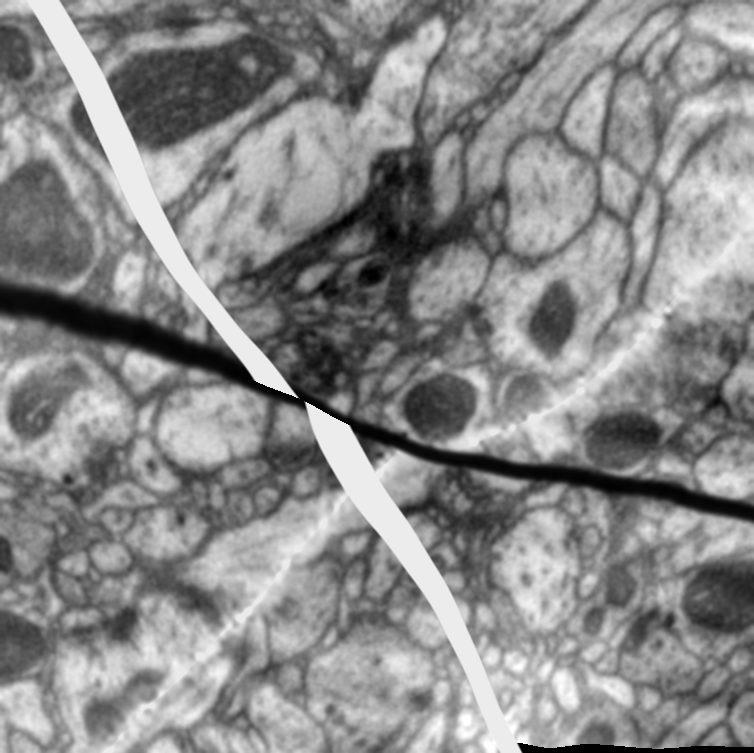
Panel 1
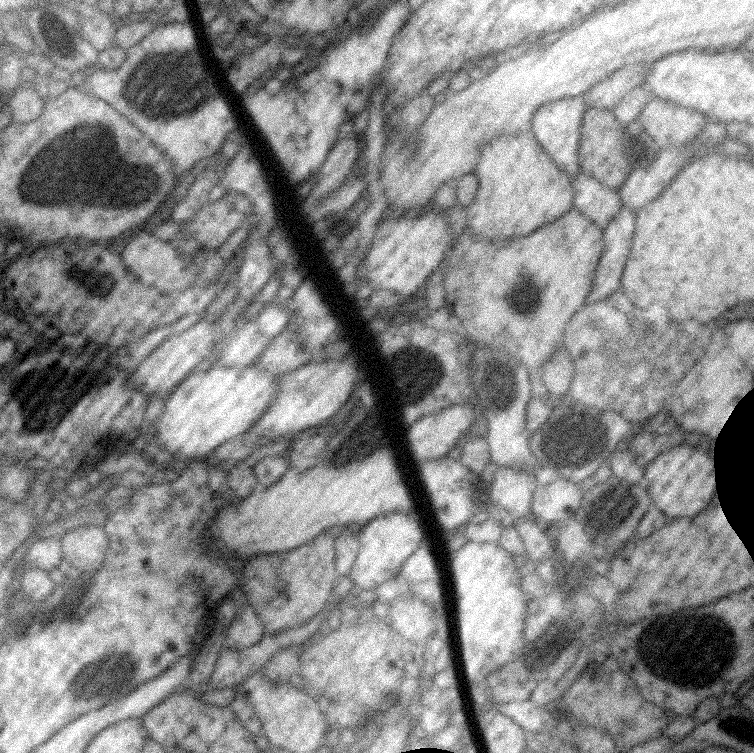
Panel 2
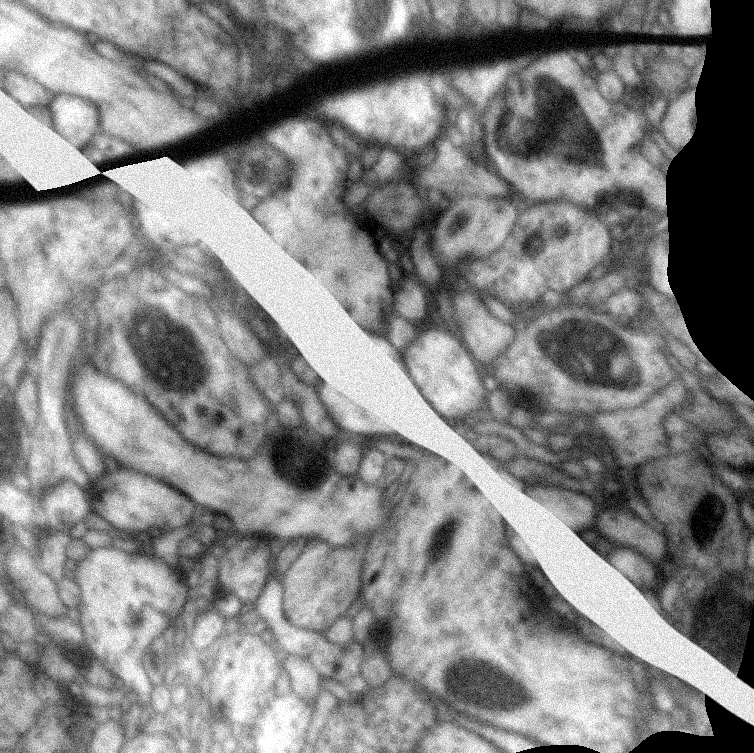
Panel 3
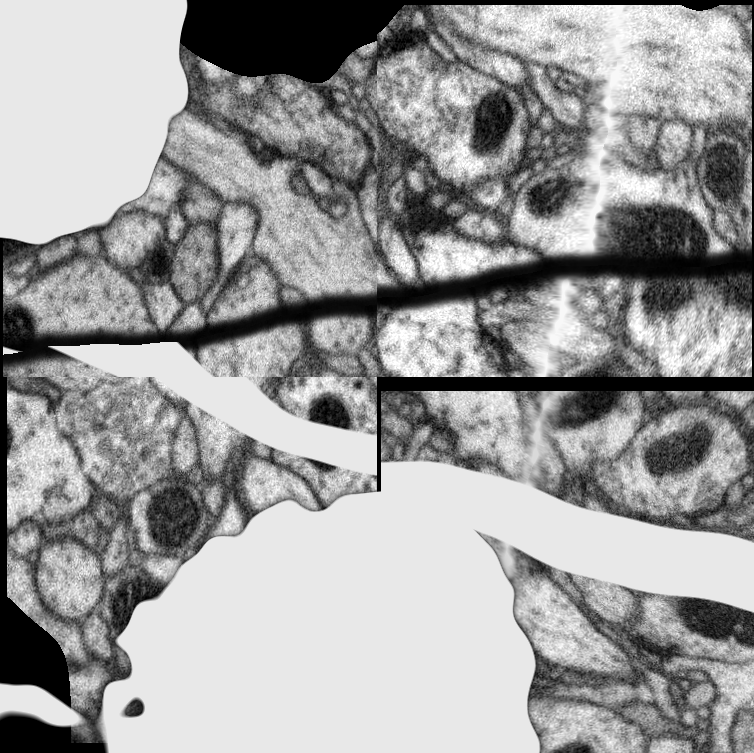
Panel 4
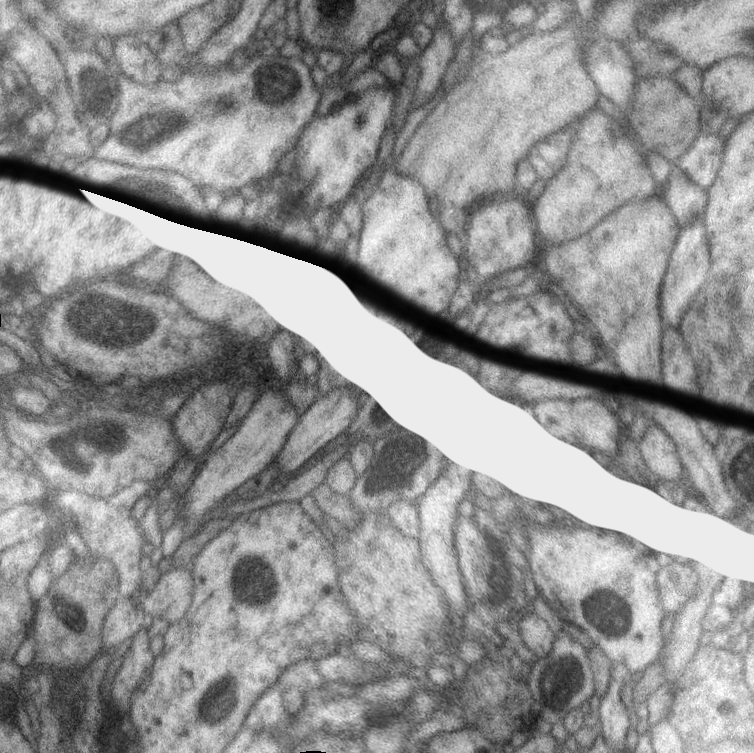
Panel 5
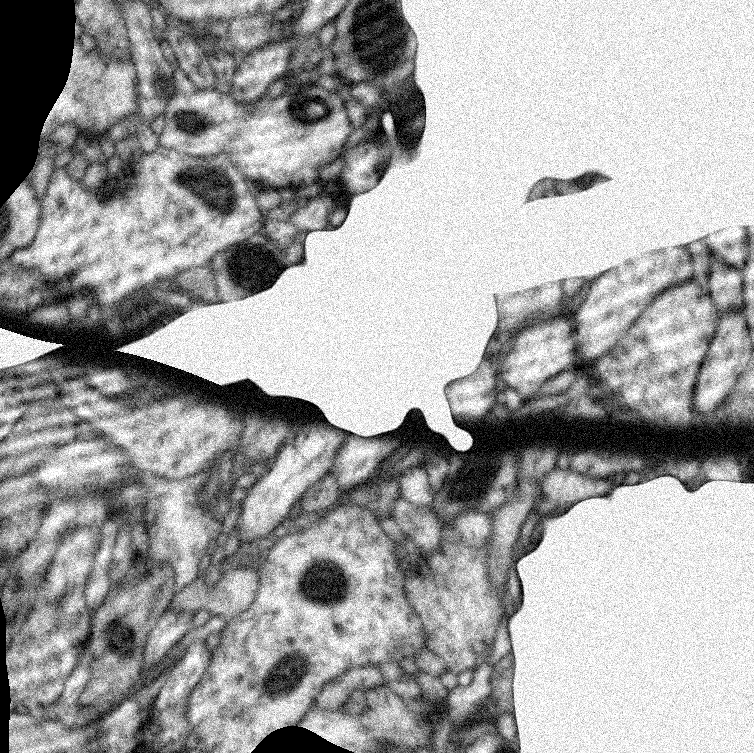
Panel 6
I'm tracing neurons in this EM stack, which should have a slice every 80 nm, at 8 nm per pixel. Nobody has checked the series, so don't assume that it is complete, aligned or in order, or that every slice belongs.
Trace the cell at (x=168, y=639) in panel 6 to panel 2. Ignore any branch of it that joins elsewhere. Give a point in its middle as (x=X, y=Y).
(x=44, y=554)

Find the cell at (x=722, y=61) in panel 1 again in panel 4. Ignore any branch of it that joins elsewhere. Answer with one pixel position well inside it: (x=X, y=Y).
(x=129, y=242)

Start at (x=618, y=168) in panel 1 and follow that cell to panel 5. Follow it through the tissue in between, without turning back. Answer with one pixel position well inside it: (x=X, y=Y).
(x=687, y=204)

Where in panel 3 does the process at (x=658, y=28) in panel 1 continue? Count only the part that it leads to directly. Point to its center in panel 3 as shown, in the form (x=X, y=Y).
(x=27, y=90)

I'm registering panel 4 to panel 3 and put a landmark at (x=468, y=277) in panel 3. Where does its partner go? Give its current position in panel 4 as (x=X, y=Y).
(x=590, y=467)

